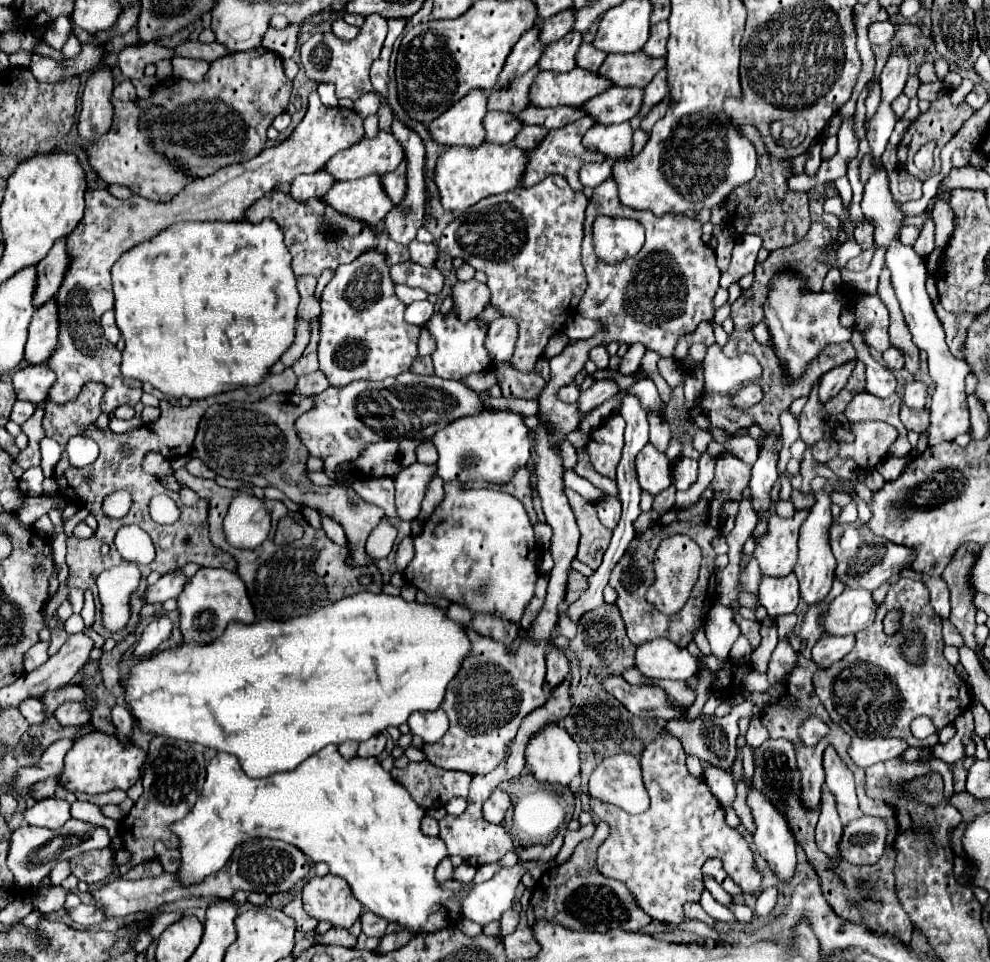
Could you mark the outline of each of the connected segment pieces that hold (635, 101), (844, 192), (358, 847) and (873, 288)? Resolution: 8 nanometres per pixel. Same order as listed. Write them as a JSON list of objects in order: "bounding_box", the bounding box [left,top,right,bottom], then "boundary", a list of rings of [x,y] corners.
[{"bounding_box":[583,86,643,124],"boundary":[[[613,86],[607,92],[597,94],[593,100],[585,102],[583,108],[599,124],[619,124],[637,116],[641,104],[643,104],[643,88]]]},{"bounding_box":[835,176,851,210],"boundary":[[[847,176],[837,178],[837,180],[835,180],[835,186],[837,186],[837,190],[839,190],[839,194],[841,194],[841,200],[843,200],[843,206],[845,206],[845,210],[847,210],[847,208],[849,208],[849,202],[851,202],[851,184],[849,184]]]},{"bounding_box":[173,746,527,934],"boundary":[[[325,746],[309,760],[301,762],[301,766],[297,766],[293,772],[279,772],[263,780],[253,780],[247,778],[247,774],[241,770],[235,756],[217,752],[207,766],[207,780],[197,804],[189,816],[173,824],[173,832],[181,838],[181,884],[201,882],[207,874],[221,870],[233,854],[235,846],[243,840],[277,838],[301,848],[301,852],[305,852],[311,862],[325,862],[331,874],[349,882],[355,898],[365,908],[389,922],[399,922],[417,934],[447,928],[459,916],[465,916],[481,926],[493,920],[497,922],[501,914],[511,908],[515,888],[521,882],[521,876],[527,872],[523,860],[519,860],[515,866],[501,866],[491,880],[475,885],[469,896],[459,902],[453,898],[453,892],[437,888],[433,874],[439,860],[447,856],[447,848],[441,844],[441,838],[429,838],[419,830],[423,816],[425,810],[413,802],[403,784],[393,780],[393,776],[383,770],[377,758],[353,756],[347,760],[339,754],[337,746]]]},{"bounding_box":[843,248,885,294],"boundary":[[[877,248],[873,260],[871,260],[871,266],[865,270],[865,272],[859,272],[859,274],[853,274],[853,272],[847,272],[843,270],[843,282],[847,282],[849,286],[855,286],[859,292],[867,292],[867,294],[875,294],[877,292],[877,282],[879,282],[879,274],[883,270],[883,264],[885,264],[885,252],[881,252],[881,248]]]}]

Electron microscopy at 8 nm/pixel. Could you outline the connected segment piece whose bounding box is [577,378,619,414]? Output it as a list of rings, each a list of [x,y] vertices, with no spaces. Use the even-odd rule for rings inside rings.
[[[611,378],[593,382],[593,386],[587,388],[585,392],[581,392],[581,396],[579,396],[579,400],[577,400],[579,414],[587,414],[589,410],[593,410],[595,406],[603,404],[607,398],[615,396],[617,392],[619,392],[619,386],[617,386]]]

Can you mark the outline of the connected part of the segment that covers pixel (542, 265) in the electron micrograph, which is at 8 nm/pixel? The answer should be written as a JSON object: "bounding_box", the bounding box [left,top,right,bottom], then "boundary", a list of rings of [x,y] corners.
{"bounding_box":[439,176,587,372],"boundary":[[[547,176],[531,188],[515,188],[505,196],[489,196],[457,216],[441,234],[439,248],[461,256],[487,274],[491,304],[519,322],[513,366],[531,372],[549,338],[563,328],[585,294],[587,280],[581,264],[583,208],[587,198],[575,192],[563,176]]]}

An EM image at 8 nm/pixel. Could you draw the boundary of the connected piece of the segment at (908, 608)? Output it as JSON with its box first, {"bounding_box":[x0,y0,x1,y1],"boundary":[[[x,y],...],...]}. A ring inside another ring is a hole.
{"bounding_box":[813,578,971,746],"boundary":[[[899,578],[899,582],[895,582],[885,600],[881,602],[879,610],[877,610],[877,620],[857,632],[857,642],[855,642],[855,648],[849,652],[849,656],[845,656],[843,660],[839,660],[837,664],[825,668],[825,670],[817,670],[815,676],[813,676],[813,686],[815,686],[815,692],[817,696],[821,698],[825,710],[829,712],[831,720],[835,724],[839,724],[851,738],[859,736],[859,738],[903,738],[907,740],[909,746],[933,746],[937,744],[937,736],[929,736],[925,740],[917,740],[913,734],[911,734],[911,722],[917,718],[917,716],[929,716],[935,724],[935,728],[943,728],[947,724],[951,724],[969,704],[971,704],[971,694],[967,694],[967,686],[965,682],[957,676],[955,668],[943,658],[943,634],[941,634],[941,616],[933,610],[933,606],[929,604],[931,610],[927,610],[927,602],[929,602],[929,590],[917,582],[917,580],[911,580],[911,578]],[[893,608],[903,608],[903,630],[889,638],[883,634],[883,618],[889,610]],[[915,634],[921,634],[923,636],[923,664],[907,664],[907,658],[901,654],[901,646],[905,640],[909,640],[911,636]]]}

